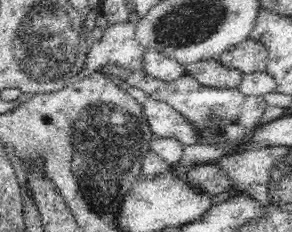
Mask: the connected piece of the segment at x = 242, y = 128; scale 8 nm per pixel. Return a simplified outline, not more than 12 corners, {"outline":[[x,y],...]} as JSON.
{"outline":[[106,64],[200,131],[198,142],[234,150],[267,106],[237,88],[208,88],[193,76],[165,82]]}

